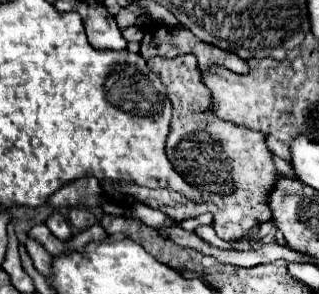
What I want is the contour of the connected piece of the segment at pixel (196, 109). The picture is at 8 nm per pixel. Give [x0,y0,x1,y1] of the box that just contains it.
[139,53,281,243]

